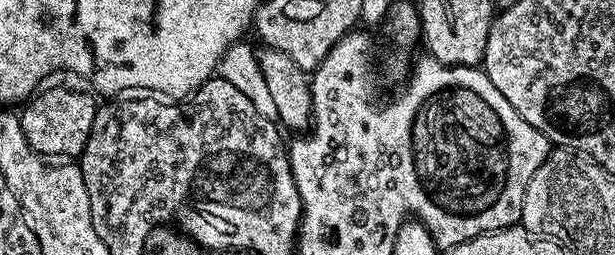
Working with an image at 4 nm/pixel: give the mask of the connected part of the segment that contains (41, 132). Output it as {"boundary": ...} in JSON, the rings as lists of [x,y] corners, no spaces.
{"boundary":[[[46,89],[36,92],[22,106],[23,113],[18,114],[27,146],[44,159],[78,158],[93,127],[96,98],[90,92],[78,93],[75,89]]]}

